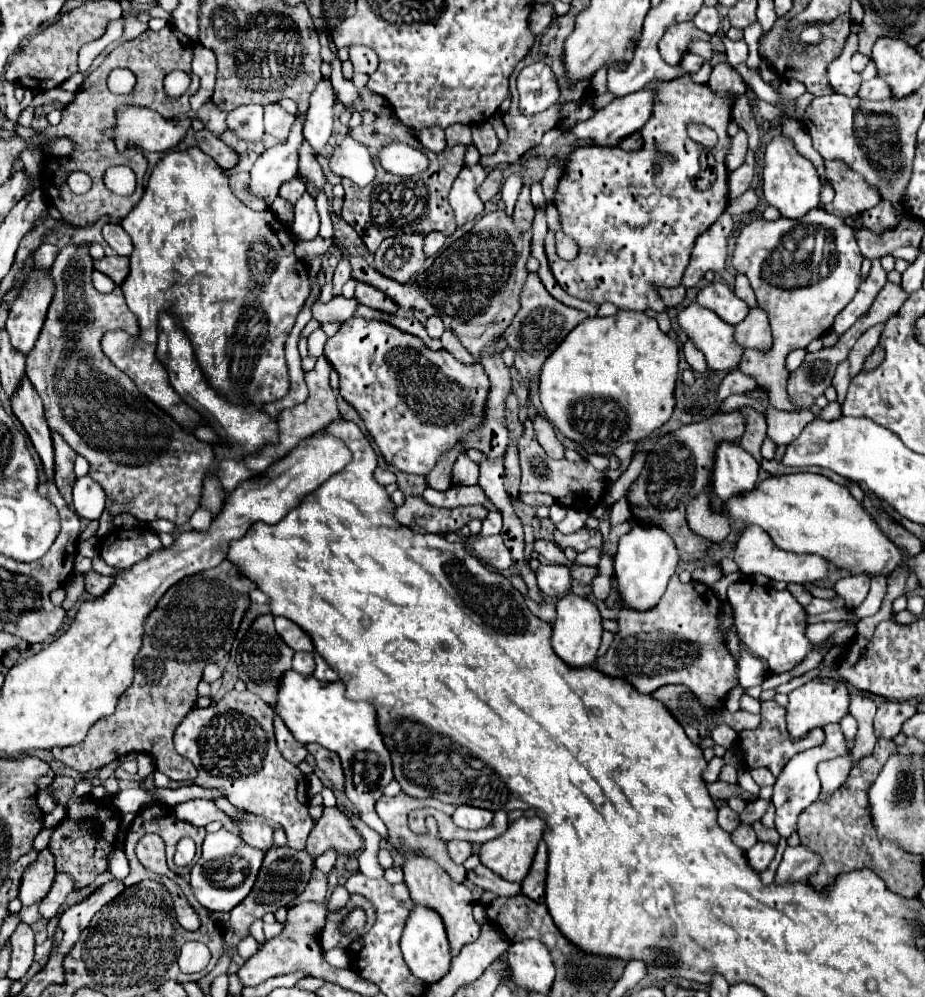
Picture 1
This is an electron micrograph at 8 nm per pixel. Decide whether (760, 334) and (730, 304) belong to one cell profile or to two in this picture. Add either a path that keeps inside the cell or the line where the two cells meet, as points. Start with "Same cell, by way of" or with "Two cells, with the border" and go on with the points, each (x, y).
Two cells, with the border (735, 327), (738, 324), (740, 324), (740, 322), (743, 322), (746, 319), (746, 316), (748, 316), (748, 314), (750, 313), (751, 308)

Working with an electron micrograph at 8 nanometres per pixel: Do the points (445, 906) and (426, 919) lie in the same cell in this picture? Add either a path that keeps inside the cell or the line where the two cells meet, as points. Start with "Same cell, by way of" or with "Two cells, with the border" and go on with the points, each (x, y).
Two cells, with the border (415, 905), (434, 909), (434, 912), (437, 912), (442, 917), (450, 952), (453, 957)

